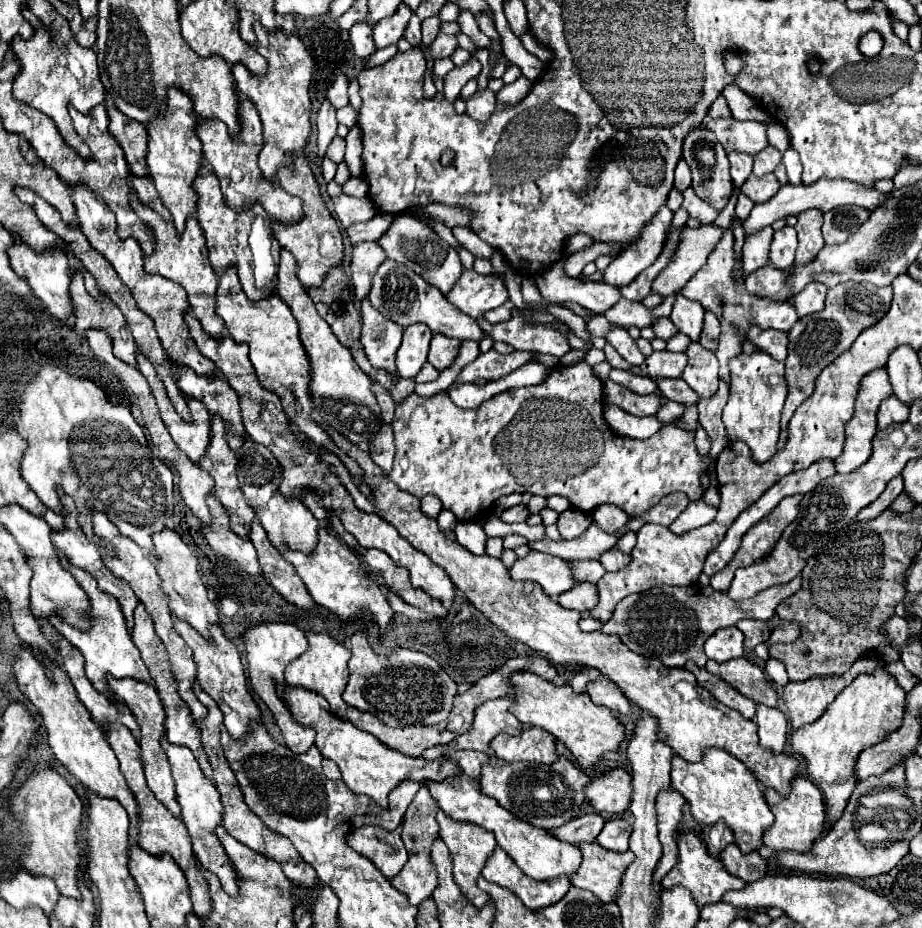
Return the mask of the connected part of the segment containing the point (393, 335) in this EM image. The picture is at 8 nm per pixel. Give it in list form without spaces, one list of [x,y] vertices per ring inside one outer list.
[[[363,298],[361,304],[363,312],[363,330],[361,330],[361,344],[365,348],[365,354],[369,362],[375,368],[387,368],[395,370],[395,354],[401,344],[403,328],[399,324],[393,324],[393,320],[385,320],[381,312],[369,304],[369,298]]]

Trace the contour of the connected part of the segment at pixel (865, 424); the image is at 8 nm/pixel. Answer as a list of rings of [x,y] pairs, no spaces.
[[[877,368],[869,374],[865,374],[865,378],[861,380],[861,392],[857,394],[857,400],[855,400],[855,414],[853,418],[847,422],[845,426],[845,434],[847,434],[847,442],[845,442],[845,448],[843,448],[843,454],[839,458],[835,458],[835,470],[839,474],[849,474],[853,472],[855,468],[859,468],[861,464],[865,464],[871,456],[871,440],[877,432],[877,408],[881,404],[883,398],[887,398],[891,394],[891,384],[889,384],[889,374],[887,374],[887,368]]]

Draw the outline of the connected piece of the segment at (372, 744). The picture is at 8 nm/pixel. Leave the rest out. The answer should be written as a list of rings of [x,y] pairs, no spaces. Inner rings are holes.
[[[279,686],[279,696],[283,700],[287,700],[289,710],[293,712],[295,720],[315,728],[317,732],[317,748],[325,758],[331,758],[341,774],[343,774],[343,782],[357,794],[367,794],[371,796],[377,804],[385,806],[389,804],[389,792],[393,788],[397,788],[397,784],[401,780],[413,780],[413,782],[427,782],[427,780],[435,780],[441,782],[449,776],[455,776],[459,772],[457,764],[453,764],[451,760],[425,760],[425,758],[413,758],[413,756],[405,756],[397,750],[387,748],[383,742],[379,742],[377,738],[373,738],[371,734],[359,730],[355,724],[349,724],[347,720],[341,720],[337,716],[333,716],[333,712],[329,710],[329,702],[315,694],[309,692],[305,688],[289,688]]]

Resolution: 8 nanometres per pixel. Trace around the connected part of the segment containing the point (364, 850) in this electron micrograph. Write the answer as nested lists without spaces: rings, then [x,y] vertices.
[[[365,824],[365,826],[353,830],[353,832],[347,836],[347,844],[349,844],[353,850],[357,850],[359,854],[367,856],[389,880],[391,880],[393,876],[397,876],[397,874],[401,872],[403,864],[407,862],[407,850],[405,850],[403,840],[401,840],[401,826],[391,832],[391,830],[385,830],[385,828],[381,828],[381,826],[367,826],[367,824]]]

